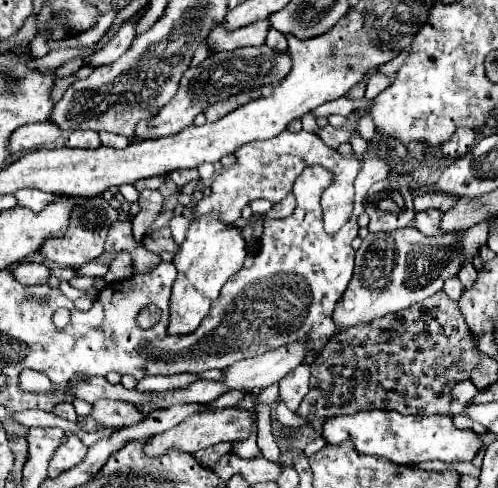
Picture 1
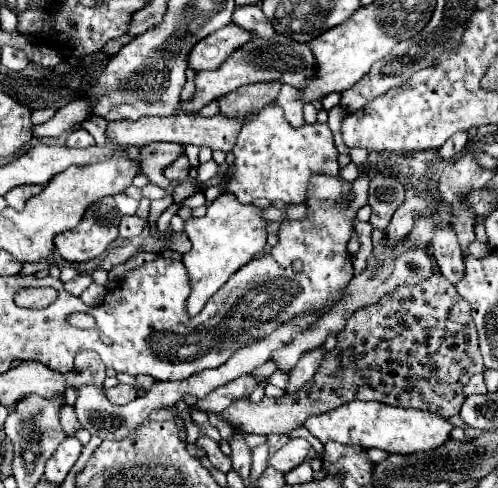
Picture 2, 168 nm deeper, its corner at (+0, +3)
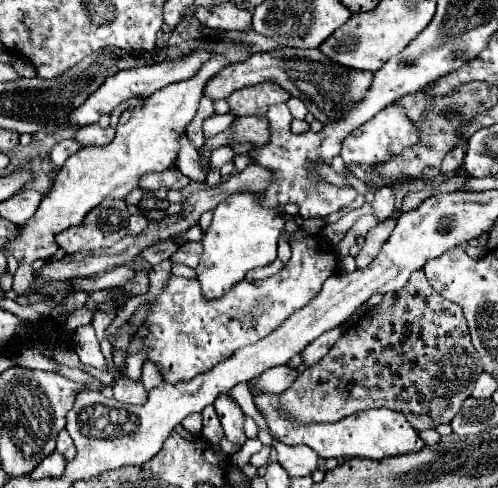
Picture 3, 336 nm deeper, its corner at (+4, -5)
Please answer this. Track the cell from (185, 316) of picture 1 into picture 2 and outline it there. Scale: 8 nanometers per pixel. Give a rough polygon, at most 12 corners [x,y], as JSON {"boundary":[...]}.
{"boundary":[[218,196],[186,222],[188,314],[266,246],[262,208]]}

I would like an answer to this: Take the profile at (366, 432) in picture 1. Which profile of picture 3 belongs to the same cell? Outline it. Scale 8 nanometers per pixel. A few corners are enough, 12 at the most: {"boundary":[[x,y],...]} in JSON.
{"boundary":[[254,396],[280,442],[320,458],[420,452],[406,416],[372,408],[332,424],[294,426],[278,396]]}

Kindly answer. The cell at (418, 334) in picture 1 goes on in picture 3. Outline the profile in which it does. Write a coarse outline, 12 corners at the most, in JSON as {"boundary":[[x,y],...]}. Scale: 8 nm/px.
{"boundary":[[420,270],[280,394],[294,424],[448,424],[482,362]]}

